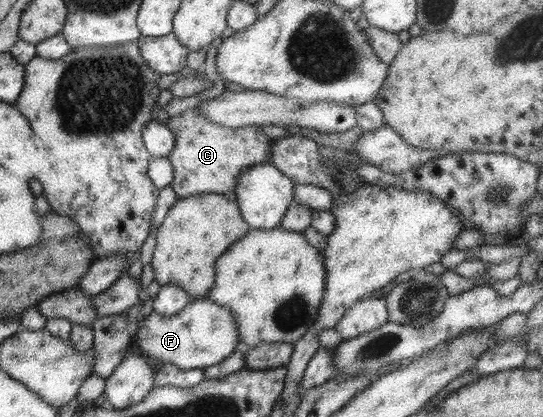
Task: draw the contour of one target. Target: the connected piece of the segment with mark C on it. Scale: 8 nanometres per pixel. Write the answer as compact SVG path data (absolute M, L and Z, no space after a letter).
M198 108L188 109L164 121L175 135L173 150L166 156L174 168L174 179L170 185L176 196L181 198L219 194L234 200L234 188L241 169L267 163L273 139L264 135L257 126L229 128L213 124Z

